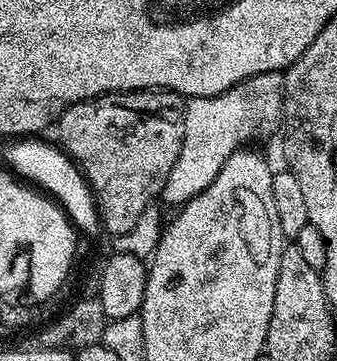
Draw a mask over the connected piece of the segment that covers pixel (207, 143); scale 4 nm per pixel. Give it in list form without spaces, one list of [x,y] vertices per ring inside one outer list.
[[[280,73],[260,74],[232,86],[219,96],[190,98],[185,102],[183,148],[167,184],[163,184],[159,198],[166,207],[180,208],[203,192],[219,176],[223,164],[236,150],[242,149],[252,138],[265,138],[282,121],[281,99],[285,93],[285,79]]]

